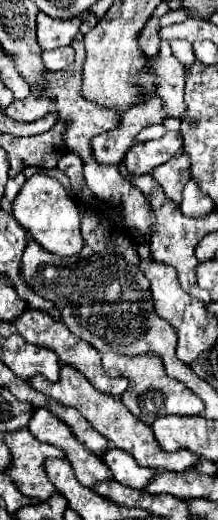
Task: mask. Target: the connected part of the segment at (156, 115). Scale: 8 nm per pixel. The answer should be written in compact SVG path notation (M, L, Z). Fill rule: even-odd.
M153 97L145 105L133 107L131 111L121 115L121 121L115 129L93 137L93 141L91 141L93 155L101 163L119 165L121 159L125 157L125 151L129 151L129 147L133 147L135 135L147 125L161 123L165 117L167 117L167 111L163 107L163 101L157 97Z

